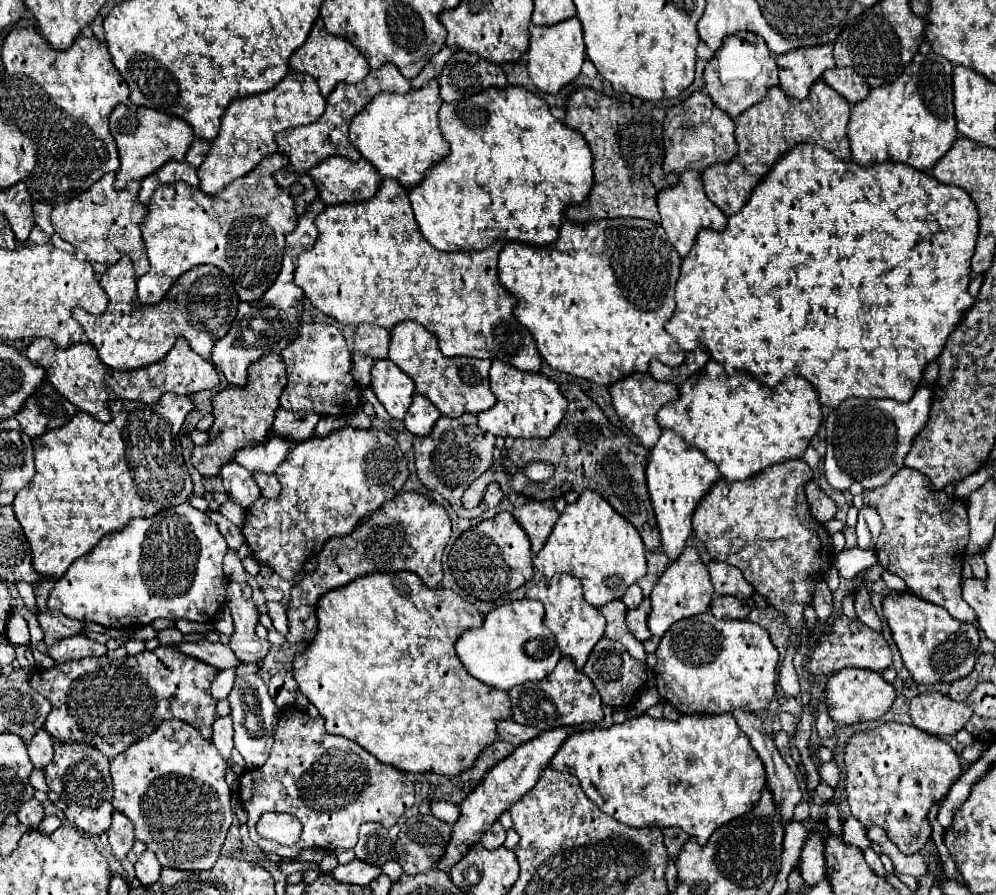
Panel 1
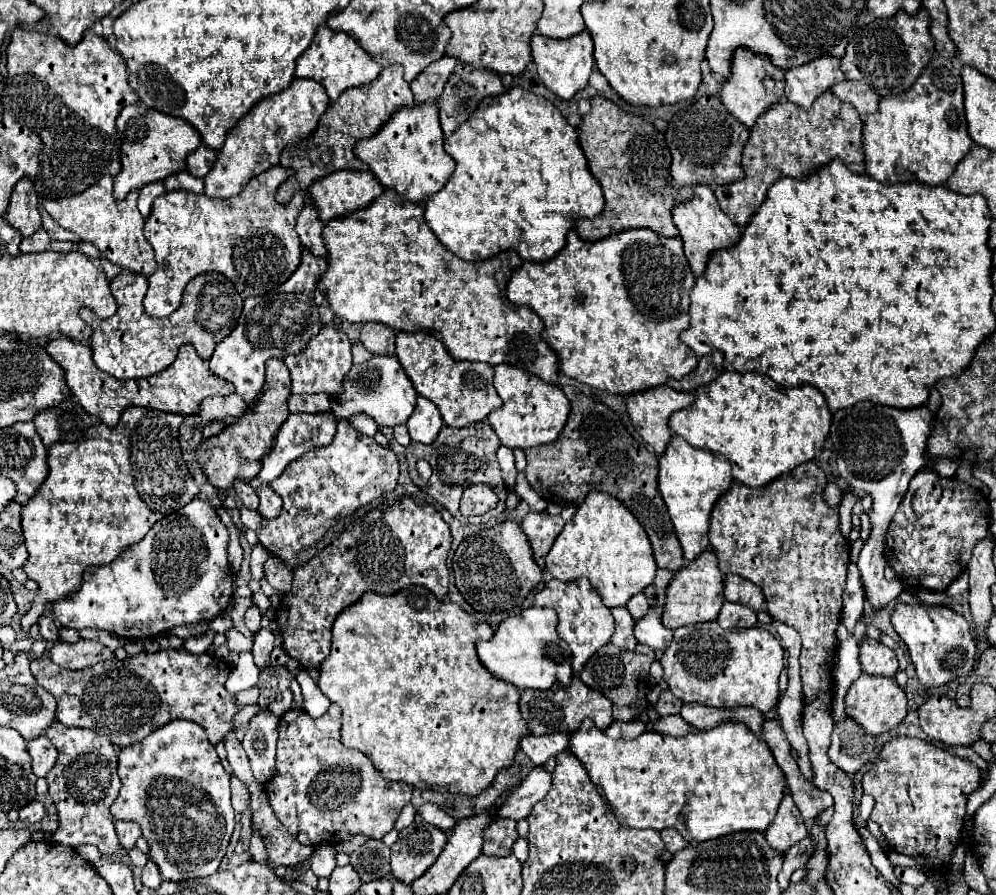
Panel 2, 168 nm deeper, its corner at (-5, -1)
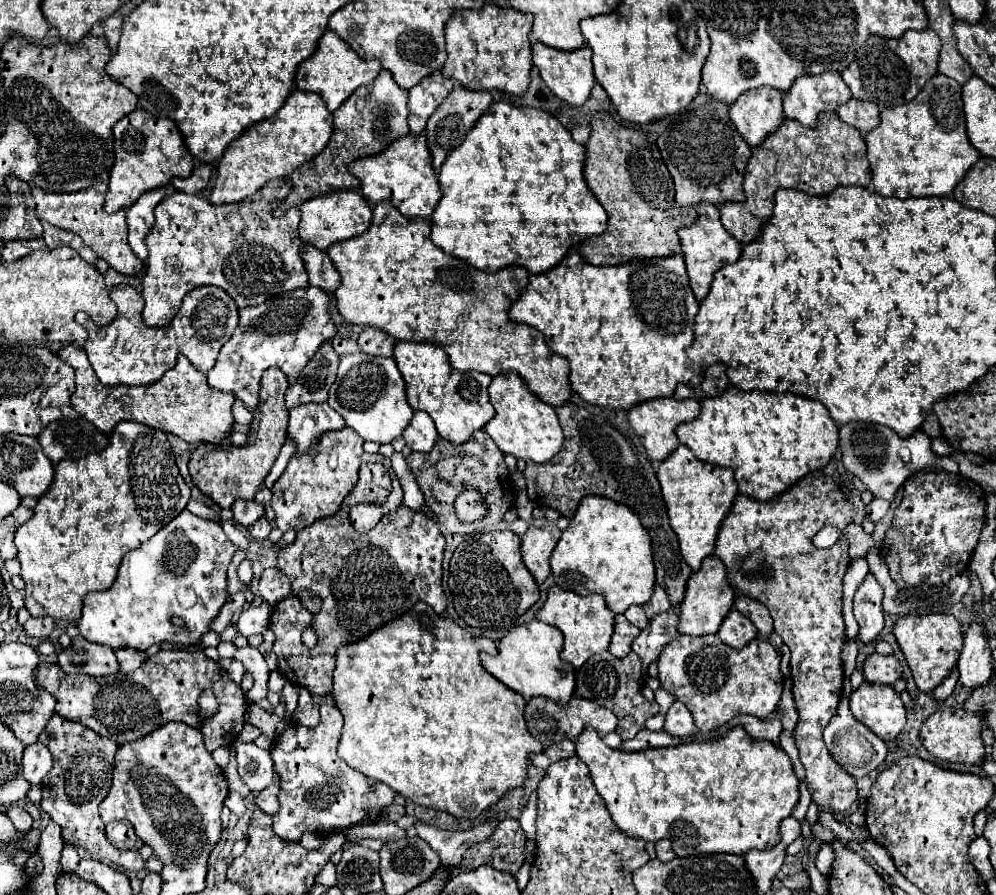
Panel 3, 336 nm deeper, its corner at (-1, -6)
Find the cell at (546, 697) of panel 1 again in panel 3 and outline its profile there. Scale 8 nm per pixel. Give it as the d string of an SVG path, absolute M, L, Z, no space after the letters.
M574 695L574 697L570 699L570 703L566 703L566 705L558 705L558 703L550 701L550 699L534 697L534 699L530 699L530 701L526 703L524 719L526 719L526 727L528 727L530 735L532 735L534 739L538 739L544 747L556 745L556 743L560 743L560 741L566 739L566 737L574 741L574 739L582 733L582 729L584 729L586 725L592 725L592 727L598 731L598 735L604 737L606 733L614 731L614 729L616 729L616 723L618 723L616 715L614 715L610 709L606 709L606 707L602 707L602 705L598 705L598 703L590 701L590 699L582 699L582 697L578 697L578 695Z

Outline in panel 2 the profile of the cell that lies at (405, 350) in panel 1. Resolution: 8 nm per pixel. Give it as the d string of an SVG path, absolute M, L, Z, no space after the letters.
M400 332L398 338L396 338L396 358L400 360L400 364L406 370L408 378L412 380L416 392L420 396L432 400L438 406L444 422L452 428L466 428L474 422L486 420L486 416L492 410L502 406L502 400L500 400L500 396L496 394L496 390L492 386L494 368L490 364L482 364L482 362L458 362L458 360L454 360L448 354L446 346L438 338L434 338L430 332Z

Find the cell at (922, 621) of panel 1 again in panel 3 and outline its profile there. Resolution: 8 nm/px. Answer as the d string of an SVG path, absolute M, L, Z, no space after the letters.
M934 613L934 615L908 615L906 619L898 619L894 625L896 641L912 669L916 687L924 693L932 693L946 677L950 677L956 667L960 649L962 649L962 627L954 615Z

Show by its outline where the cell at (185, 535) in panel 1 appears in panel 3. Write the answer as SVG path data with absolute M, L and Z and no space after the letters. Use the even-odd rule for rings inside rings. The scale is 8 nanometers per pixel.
M188 509L176 515L154 539L148 539L138 549L126 553L120 563L118 577L114 585L106 591L92 591L84 599L82 617L76 619L76 627L80 635L92 643L100 643L112 649L138 649L146 651L150 645L158 645L162 641L192 645L200 639L202 633L210 629L210 621L218 615L220 607L228 599L226 591L226 569L232 561L234 545L222 531L220 523L200 519L192 515ZM172 615L182 617L184 627L176 627L170 623Z

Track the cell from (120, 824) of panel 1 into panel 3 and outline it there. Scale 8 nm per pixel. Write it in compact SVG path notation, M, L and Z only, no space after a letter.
M112 821L106 825L106 837L110 839L110 843L118 849L136 849L138 837L134 833L132 823L126 821Z

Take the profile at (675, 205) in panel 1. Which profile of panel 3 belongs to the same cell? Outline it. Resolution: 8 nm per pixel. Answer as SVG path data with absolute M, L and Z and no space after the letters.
M698 203L696 211L698 211L698 219L692 225L688 225L688 227L680 227L678 229L678 237L680 237L684 261L686 261L686 267L688 267L690 287L692 287L696 299L702 301L706 297L708 289L710 289L710 283L714 279L712 277L714 271L718 271L720 267L724 267L728 263L734 263L740 257L740 253L742 253L742 245L722 227L720 213L718 213L716 205Z

